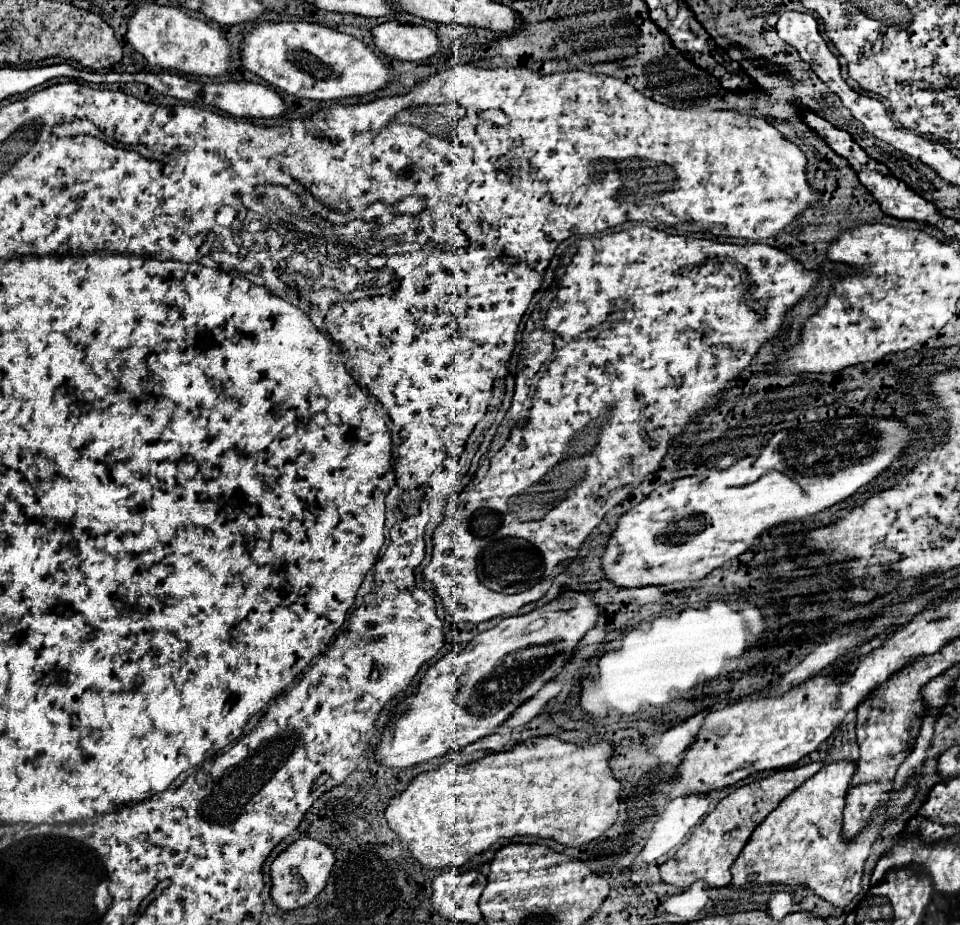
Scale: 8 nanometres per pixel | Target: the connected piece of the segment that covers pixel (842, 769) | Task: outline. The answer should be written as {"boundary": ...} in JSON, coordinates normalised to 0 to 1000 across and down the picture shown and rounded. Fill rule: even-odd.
{"boundary":[[[871,824],[856,828],[829,856],[813,867],[813,874],[800,882],[783,902],[783,908],[763,934],[760,958],[771,960],[779,956],[823,956],[840,958],[850,969],[871,982],[881,982],[896,964],[900,932],[906,915],[917,904],[919,895],[908,895],[900,904],[892,904],[892,912],[875,908],[875,891],[881,854],[885,850],[890,828],[888,824]]]}

